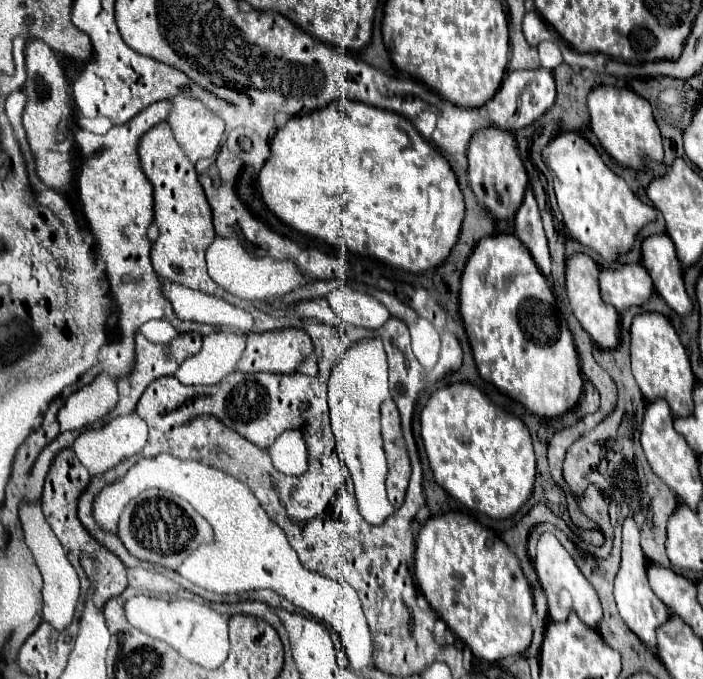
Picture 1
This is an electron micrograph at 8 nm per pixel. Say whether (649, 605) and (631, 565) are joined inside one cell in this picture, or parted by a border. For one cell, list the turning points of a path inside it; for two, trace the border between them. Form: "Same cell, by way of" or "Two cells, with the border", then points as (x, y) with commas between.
Same cell, by way of (640, 586)

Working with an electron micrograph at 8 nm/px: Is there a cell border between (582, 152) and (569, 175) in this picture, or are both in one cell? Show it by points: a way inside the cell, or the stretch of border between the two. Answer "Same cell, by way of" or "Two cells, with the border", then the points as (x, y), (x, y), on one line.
Same cell, by way of (571, 168)

